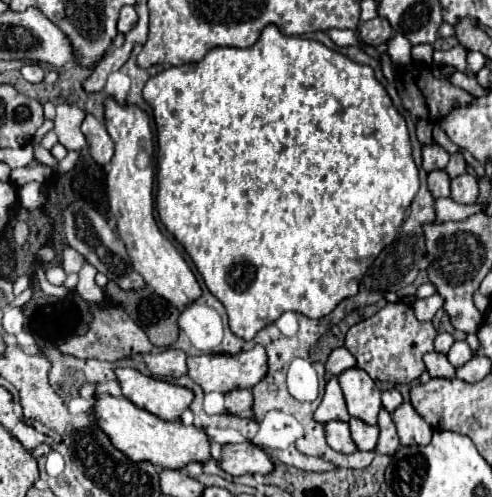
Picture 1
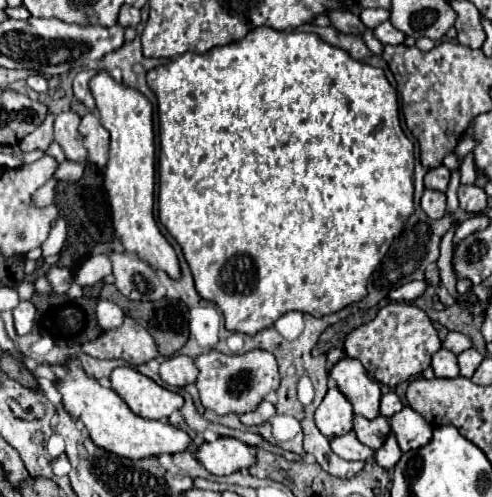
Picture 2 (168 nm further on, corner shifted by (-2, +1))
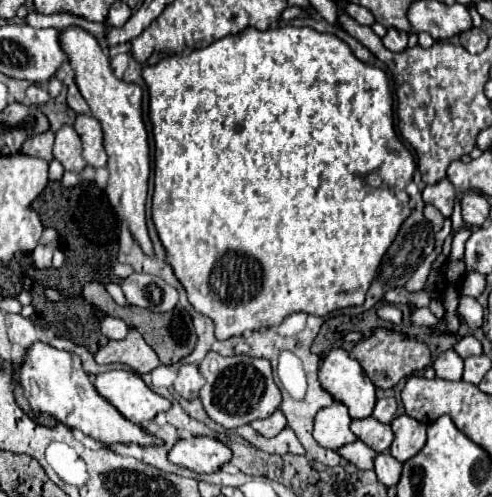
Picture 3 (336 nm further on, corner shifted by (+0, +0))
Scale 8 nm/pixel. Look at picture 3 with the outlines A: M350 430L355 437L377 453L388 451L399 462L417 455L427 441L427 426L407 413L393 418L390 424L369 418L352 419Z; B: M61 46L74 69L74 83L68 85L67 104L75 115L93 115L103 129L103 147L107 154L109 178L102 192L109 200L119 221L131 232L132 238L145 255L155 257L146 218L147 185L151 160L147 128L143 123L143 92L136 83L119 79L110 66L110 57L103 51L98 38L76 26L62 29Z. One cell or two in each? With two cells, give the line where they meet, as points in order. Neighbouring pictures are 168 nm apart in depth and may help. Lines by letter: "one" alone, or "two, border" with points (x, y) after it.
A: two, border (390, 424), (393, 438), (388, 450)
B: two, border (74, 83), (88, 105), (90, 114)

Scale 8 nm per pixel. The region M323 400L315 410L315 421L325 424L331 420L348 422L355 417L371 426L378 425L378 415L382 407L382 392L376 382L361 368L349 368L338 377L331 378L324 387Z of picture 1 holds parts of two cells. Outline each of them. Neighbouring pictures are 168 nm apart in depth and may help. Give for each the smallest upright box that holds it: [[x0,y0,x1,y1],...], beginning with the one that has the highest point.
[[338,368,382,426],[315,377,350,424]]

